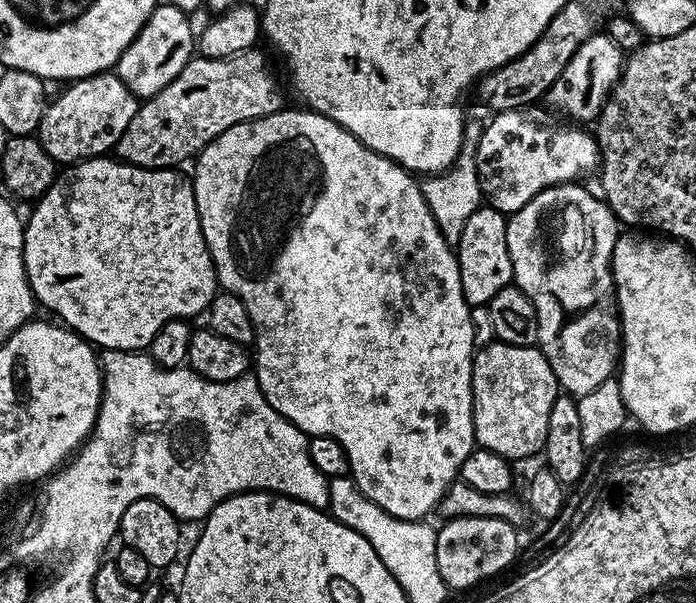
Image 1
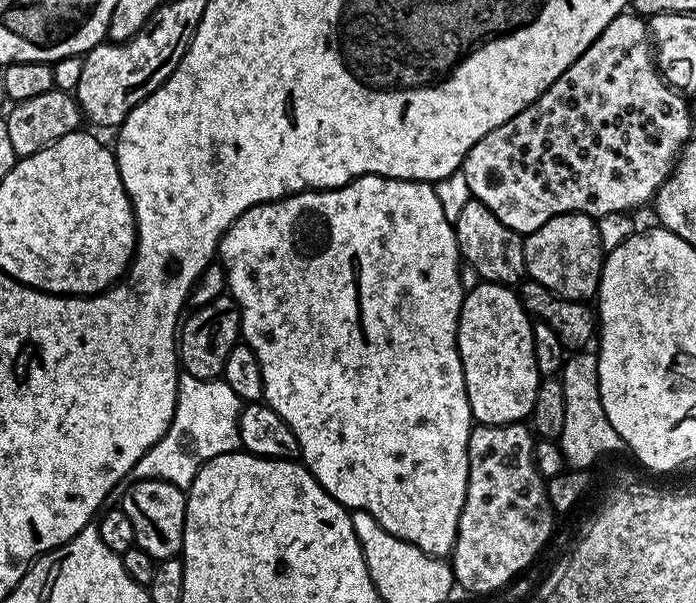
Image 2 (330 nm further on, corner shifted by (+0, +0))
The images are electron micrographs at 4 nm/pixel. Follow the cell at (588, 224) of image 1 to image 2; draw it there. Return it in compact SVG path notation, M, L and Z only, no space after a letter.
M567 212L550 218L538 230L524 236L524 266L527 275L556 296L588 302L600 287L602 249L597 221L581 212Z

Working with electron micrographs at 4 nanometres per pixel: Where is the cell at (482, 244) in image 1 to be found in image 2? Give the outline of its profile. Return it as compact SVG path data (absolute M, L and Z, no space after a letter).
M472 199L466 202L462 214L454 222L456 244L460 247L463 263L477 272L481 281L489 284L516 286L525 279L524 236L510 230L485 206L482 201Z

